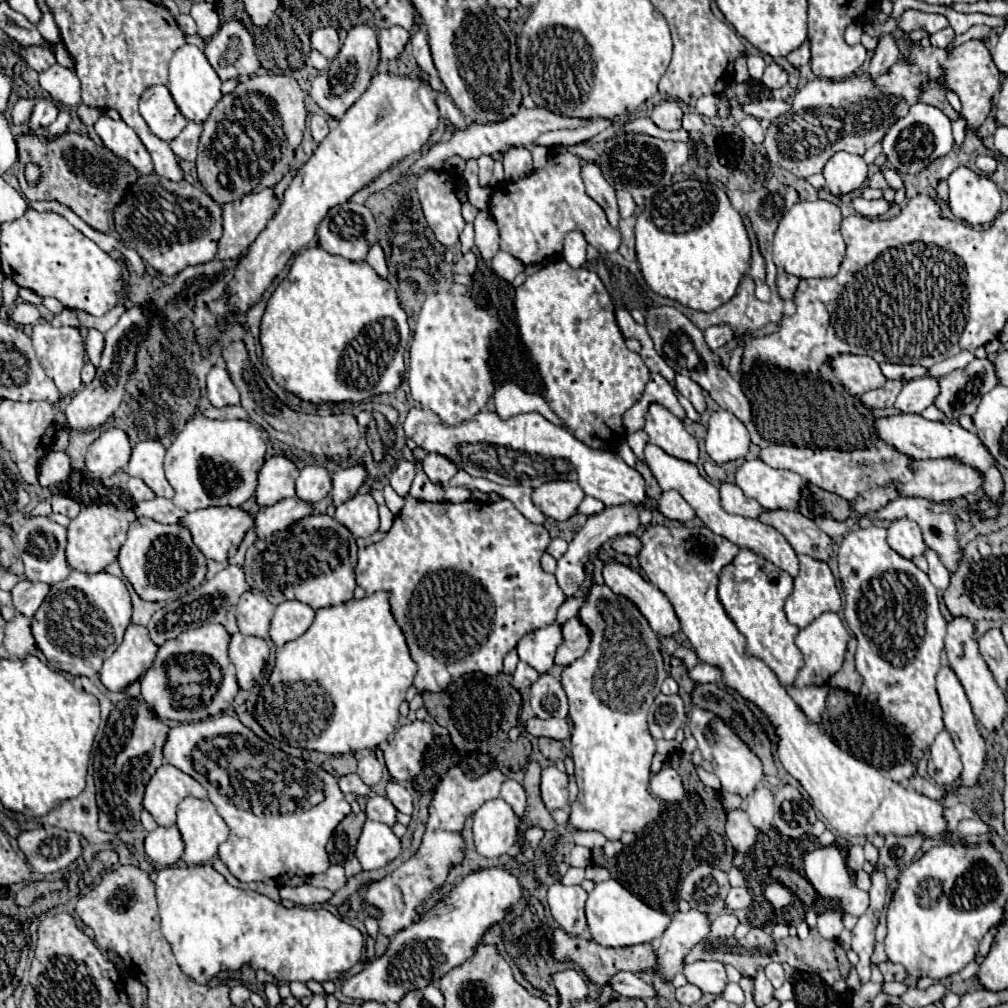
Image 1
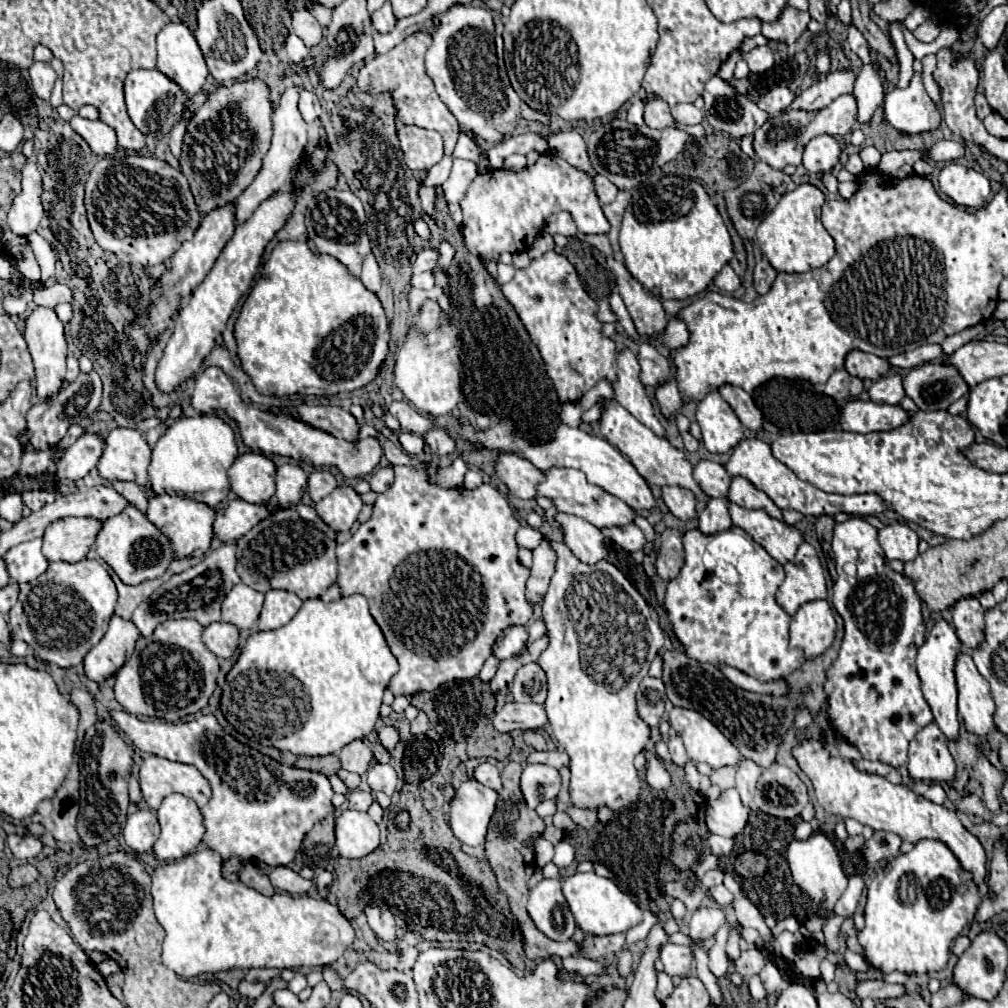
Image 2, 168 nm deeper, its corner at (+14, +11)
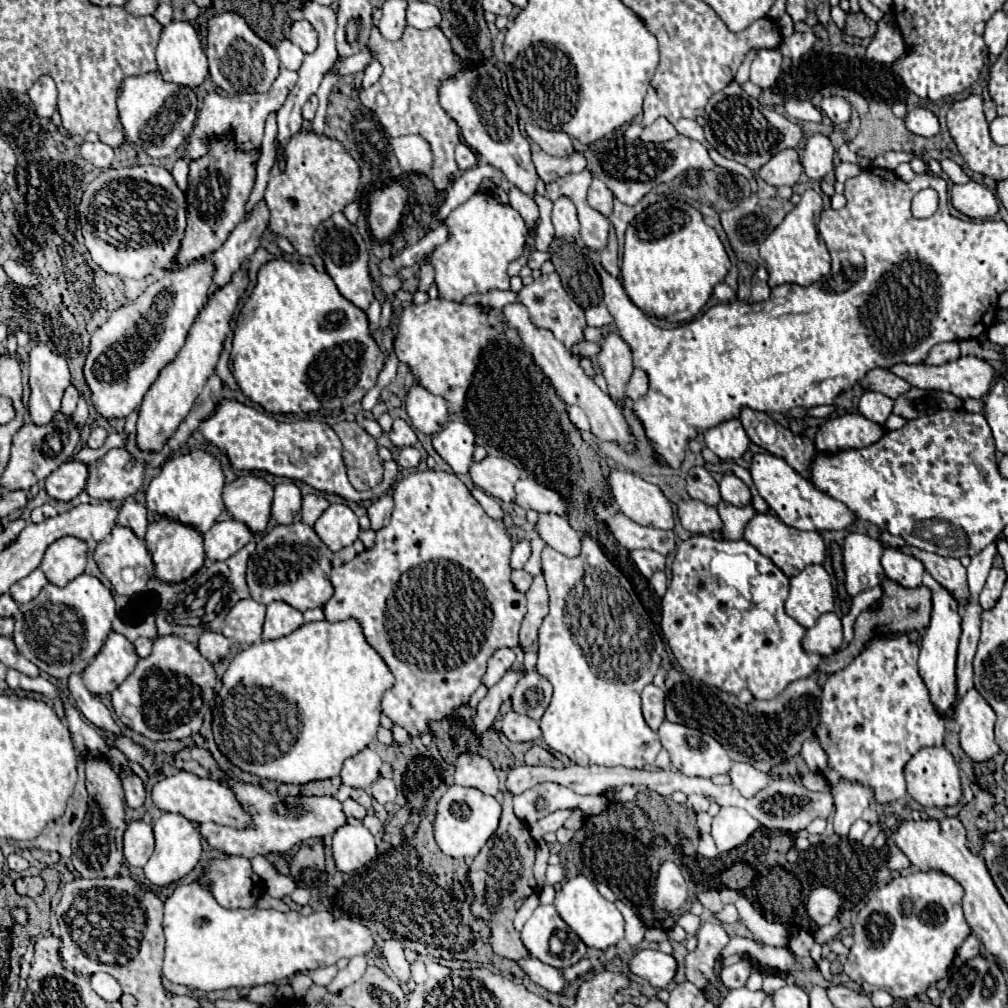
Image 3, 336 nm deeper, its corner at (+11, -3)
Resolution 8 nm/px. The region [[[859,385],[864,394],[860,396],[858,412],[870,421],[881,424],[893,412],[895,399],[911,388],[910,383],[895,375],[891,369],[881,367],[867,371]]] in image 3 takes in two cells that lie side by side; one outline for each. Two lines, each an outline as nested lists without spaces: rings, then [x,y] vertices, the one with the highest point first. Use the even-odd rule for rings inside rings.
[[[876,367],[866,372],[864,378],[859,381],[859,385],[865,391],[879,392],[890,399],[896,399],[899,395],[904,395],[910,390],[911,385],[895,375],[891,369]]]
[[[865,391],[860,396],[858,412],[870,421],[884,424],[888,416],[893,412],[895,399],[874,391]]]

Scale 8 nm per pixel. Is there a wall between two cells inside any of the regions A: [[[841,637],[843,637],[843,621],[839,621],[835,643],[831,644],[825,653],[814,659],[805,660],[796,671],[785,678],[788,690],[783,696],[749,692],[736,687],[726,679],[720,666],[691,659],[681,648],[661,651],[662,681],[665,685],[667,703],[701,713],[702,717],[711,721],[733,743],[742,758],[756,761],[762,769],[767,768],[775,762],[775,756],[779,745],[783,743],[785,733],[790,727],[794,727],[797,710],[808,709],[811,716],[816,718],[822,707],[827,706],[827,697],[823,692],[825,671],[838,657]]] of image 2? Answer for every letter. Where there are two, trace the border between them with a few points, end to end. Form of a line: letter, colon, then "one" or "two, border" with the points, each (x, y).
A: one

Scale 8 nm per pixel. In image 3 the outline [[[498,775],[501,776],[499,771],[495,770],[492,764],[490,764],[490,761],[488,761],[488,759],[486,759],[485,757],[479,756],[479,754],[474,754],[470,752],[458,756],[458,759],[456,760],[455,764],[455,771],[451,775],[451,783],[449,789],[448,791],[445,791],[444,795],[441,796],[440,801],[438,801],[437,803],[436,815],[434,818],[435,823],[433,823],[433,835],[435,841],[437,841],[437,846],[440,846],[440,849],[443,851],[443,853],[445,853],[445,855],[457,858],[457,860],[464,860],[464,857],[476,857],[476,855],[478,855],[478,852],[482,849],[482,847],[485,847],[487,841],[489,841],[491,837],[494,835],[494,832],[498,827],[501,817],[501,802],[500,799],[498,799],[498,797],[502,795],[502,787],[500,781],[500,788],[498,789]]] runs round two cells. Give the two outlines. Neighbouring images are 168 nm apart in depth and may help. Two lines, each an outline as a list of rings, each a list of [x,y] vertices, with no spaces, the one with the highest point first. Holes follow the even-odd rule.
[[[470,752],[458,756],[451,783],[479,789],[491,797],[498,798],[502,795],[501,781],[498,789],[498,775],[501,776],[488,759]]]
[[[450,783],[448,791],[445,791],[437,803],[433,835],[437,846],[440,846],[445,855],[457,860],[464,860],[464,857],[476,857],[494,835],[500,817],[500,799],[491,797],[479,789]]]

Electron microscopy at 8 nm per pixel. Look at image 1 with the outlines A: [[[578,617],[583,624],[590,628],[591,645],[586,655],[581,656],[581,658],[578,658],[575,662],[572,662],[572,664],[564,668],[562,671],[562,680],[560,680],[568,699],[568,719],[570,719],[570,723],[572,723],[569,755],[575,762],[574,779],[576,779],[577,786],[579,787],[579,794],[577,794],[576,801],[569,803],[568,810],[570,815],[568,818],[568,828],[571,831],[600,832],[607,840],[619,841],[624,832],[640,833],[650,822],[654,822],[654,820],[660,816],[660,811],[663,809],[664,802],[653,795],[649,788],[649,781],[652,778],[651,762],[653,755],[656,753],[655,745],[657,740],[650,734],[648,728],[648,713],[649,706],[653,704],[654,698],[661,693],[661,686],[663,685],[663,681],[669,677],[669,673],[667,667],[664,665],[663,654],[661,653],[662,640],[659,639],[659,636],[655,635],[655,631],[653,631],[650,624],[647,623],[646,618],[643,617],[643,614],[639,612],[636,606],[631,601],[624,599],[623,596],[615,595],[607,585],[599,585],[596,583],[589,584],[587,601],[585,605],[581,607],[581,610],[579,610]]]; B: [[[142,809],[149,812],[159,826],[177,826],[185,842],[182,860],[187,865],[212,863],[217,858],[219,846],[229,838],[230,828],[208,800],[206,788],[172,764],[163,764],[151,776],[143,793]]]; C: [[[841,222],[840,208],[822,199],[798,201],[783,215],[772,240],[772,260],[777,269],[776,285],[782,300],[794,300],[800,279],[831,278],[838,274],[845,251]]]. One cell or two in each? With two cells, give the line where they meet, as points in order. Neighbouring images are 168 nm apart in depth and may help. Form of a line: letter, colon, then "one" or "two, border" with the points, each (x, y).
A: one
B: two, border (207, 799), (199, 795), (189, 795), (186, 797), (176, 809), (176, 824)
C: two, border (777, 270), (779, 268), (783, 269), (800, 278)

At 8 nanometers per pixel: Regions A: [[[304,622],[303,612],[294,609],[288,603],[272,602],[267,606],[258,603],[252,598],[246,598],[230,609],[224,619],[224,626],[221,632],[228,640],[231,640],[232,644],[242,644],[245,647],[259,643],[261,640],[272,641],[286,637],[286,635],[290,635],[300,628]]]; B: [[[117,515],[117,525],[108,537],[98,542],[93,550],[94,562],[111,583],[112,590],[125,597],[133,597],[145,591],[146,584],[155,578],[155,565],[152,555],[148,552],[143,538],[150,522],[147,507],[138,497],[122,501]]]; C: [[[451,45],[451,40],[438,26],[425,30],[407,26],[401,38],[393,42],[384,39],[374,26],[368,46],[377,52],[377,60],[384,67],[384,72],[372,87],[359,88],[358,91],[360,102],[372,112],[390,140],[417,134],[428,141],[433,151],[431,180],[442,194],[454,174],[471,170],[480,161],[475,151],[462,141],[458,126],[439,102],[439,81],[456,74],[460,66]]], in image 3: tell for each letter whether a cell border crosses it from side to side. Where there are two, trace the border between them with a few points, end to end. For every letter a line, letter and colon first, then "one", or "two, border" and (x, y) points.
A: two, border (267, 606), (264, 613), (261, 639)
B: two, border (117, 524), (127, 526), (142, 539)
C: two, border (461, 140), (454, 150), (454, 159), (459, 172)

